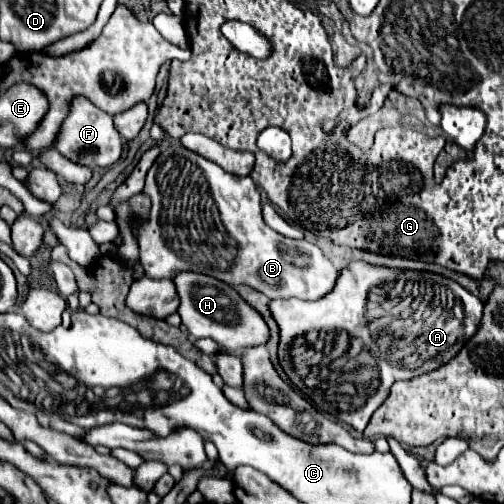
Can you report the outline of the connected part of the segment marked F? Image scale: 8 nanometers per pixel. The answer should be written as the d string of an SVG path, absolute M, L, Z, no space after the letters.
M75 95L69 103L69 115L63 119L61 129L53 141L53 147L69 161L85 167L111 167L123 153L121 135L113 127L113 117L95 107L87 97Z

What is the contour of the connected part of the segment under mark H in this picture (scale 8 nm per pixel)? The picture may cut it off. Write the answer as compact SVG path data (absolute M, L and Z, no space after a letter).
M179 271L173 277L173 283L177 289L177 297L181 301L177 313L181 315L181 323L187 327L189 335L209 337L217 345L233 353L245 347L263 345L269 339L269 329L261 319L261 315L255 309L251 309L231 285L221 283L209 275L191 273L191 271Z

